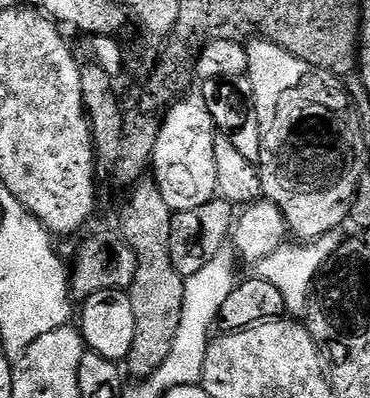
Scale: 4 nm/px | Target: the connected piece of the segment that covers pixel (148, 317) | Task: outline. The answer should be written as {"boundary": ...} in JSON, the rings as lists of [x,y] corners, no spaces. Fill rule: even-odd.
{"boundary":[[[154,178],[140,179],[130,188],[128,195],[131,196],[123,207],[121,234],[137,257],[137,273],[129,288],[137,329],[133,333],[133,349],[129,349],[125,360],[125,371],[128,376],[135,375],[134,378],[140,380],[148,379],[159,368],[161,361],[169,357],[173,341],[177,341],[177,329],[181,329],[185,279],[177,273],[177,269],[173,269],[173,261],[169,257],[169,229],[173,212],[165,197],[161,197],[161,189]]]}

